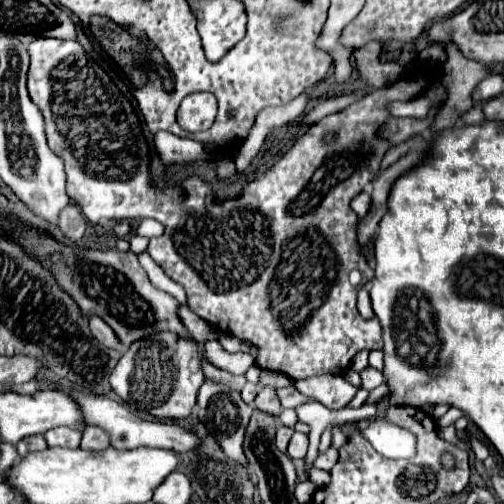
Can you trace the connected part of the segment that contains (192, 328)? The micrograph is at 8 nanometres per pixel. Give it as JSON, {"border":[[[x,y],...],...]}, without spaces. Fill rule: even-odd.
{"border":[[[180,305],[180,307],[178,307],[178,315],[180,315],[182,323],[186,325],[186,331],[188,331],[198,343],[204,345],[208,339],[218,339],[218,337],[220,337],[218,329],[208,327],[208,325],[206,325],[200,317],[196,317],[186,305]]]}

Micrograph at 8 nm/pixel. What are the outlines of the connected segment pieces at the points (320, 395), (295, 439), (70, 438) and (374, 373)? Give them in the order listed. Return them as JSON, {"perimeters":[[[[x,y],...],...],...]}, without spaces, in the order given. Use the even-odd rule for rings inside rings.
{"perimeters":[[[[316,375],[312,379],[302,379],[296,383],[296,389],[302,391],[304,395],[312,397],[314,401],[320,401],[328,409],[342,409],[346,403],[354,397],[358,391],[342,375]]],[[[294,433],[288,445],[288,455],[292,459],[304,459],[306,457],[306,449],[308,449],[308,435],[304,433]]],[[[56,427],[44,433],[48,447],[80,447],[82,431],[70,427]]],[[[368,365],[364,371],[360,371],[360,377],[362,377],[362,387],[364,387],[366,391],[372,391],[372,389],[376,389],[378,385],[384,383],[382,371],[378,371],[378,369],[370,367],[370,365]]]]}

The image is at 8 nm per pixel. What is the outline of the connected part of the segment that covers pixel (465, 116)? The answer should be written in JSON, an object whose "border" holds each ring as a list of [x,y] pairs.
{"border":[[[474,105],[470,111],[462,113],[460,119],[462,119],[466,125],[482,125],[482,123],[484,123],[484,115],[482,115],[480,105]]]}

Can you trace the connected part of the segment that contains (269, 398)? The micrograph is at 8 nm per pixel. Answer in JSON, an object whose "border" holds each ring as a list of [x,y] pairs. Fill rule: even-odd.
{"border":[[[264,387],[256,399],[254,399],[254,407],[266,411],[266,413],[272,413],[272,415],[280,415],[282,411],[282,405],[278,403],[278,397],[276,397],[276,389],[274,387]]]}

